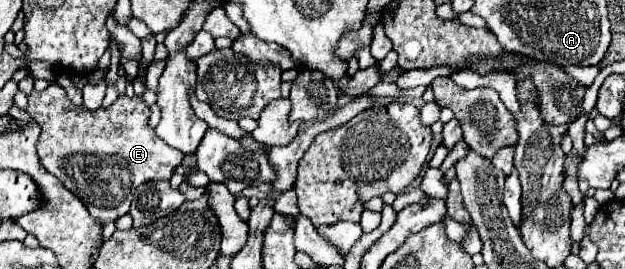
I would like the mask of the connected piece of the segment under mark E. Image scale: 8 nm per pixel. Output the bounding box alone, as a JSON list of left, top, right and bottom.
[26,84,183,226]

